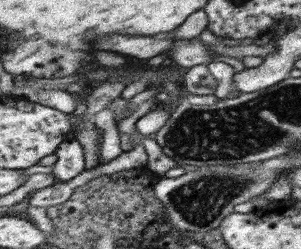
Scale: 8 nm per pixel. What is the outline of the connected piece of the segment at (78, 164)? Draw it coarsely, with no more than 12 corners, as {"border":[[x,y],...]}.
{"border":[[63,142],[53,172],[63,182],[87,170],[83,145]]}

